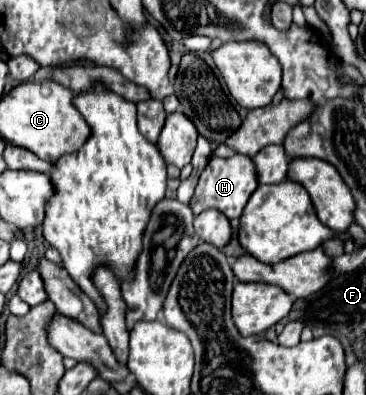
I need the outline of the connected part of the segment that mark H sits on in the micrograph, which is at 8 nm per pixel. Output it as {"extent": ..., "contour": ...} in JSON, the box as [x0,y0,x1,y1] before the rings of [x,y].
{"extent":[190,154,258,218],"contour":[[[236,154],[232,158],[218,158],[212,156],[208,166],[204,168],[204,172],[200,174],[200,180],[196,184],[196,192],[192,196],[190,208],[192,212],[198,216],[200,212],[208,210],[208,208],[216,208],[220,210],[226,218],[240,218],[248,198],[252,196],[252,192],[258,188],[258,180],[256,180],[256,168],[252,164],[252,158],[244,156],[244,154]]]}

